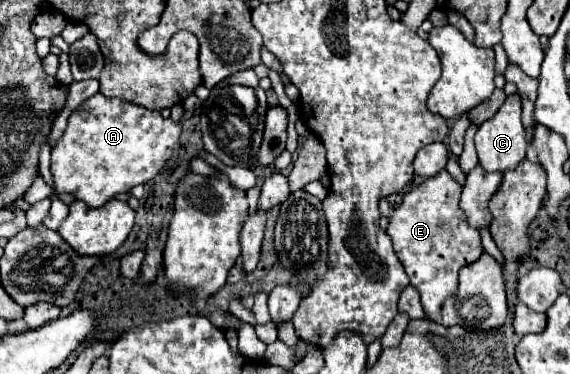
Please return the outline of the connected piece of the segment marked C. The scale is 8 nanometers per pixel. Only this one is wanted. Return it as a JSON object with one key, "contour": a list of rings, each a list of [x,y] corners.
{"contour":[[[508,96],[506,102],[500,106],[494,118],[486,120],[478,132],[476,132],[476,150],[478,150],[478,160],[480,166],[488,172],[506,172],[514,170],[526,156],[528,140],[524,136],[524,126],[522,126],[522,106],[520,106],[520,96]]]}

